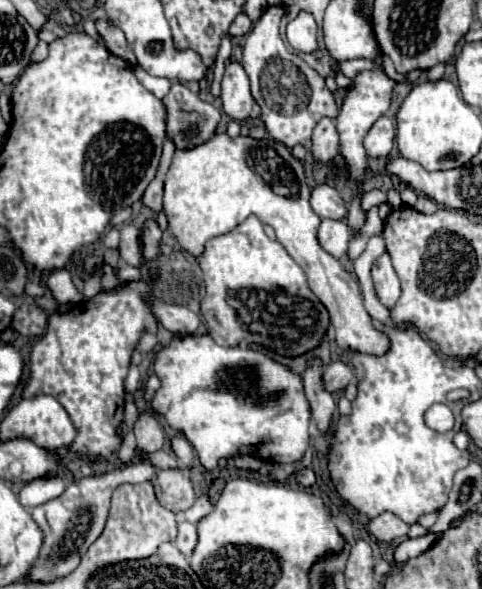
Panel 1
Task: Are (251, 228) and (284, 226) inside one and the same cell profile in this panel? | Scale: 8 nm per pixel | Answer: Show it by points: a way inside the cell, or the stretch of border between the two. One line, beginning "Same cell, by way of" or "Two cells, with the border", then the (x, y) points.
Two cells, with the border (196, 257), (203, 253), (204, 245), (211, 238), (231, 232), (231, 230), (234, 230), (239, 224), (247, 220), (249, 216), (256, 216), (264, 225)

